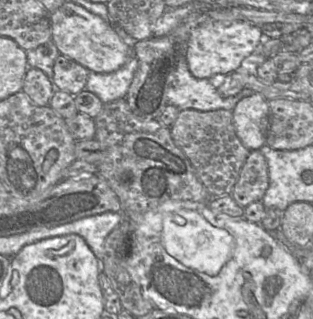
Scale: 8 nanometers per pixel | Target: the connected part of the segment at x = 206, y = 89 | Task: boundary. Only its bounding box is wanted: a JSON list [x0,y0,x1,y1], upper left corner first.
[168,61,254,111]

